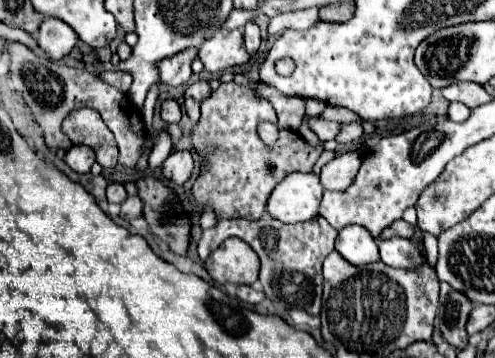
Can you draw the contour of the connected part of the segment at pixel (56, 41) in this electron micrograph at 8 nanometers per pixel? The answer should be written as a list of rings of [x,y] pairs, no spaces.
[[[46,18],[38,30],[38,46],[50,60],[60,60],[72,52],[78,42],[76,32],[58,18]]]

